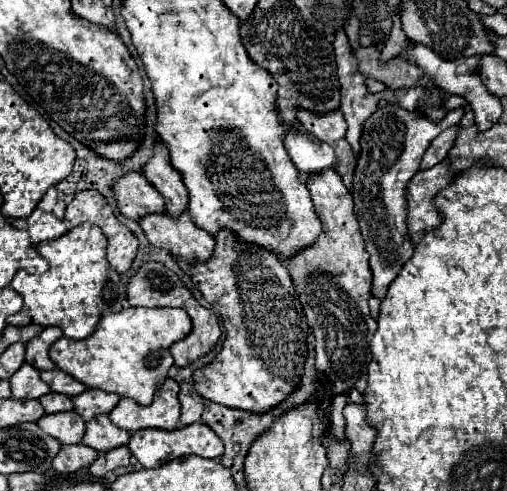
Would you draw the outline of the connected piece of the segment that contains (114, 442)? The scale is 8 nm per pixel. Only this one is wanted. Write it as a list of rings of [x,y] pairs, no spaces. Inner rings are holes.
[[[106,414],[102,416],[96,416],[94,420],[90,420],[86,424],[86,434],[82,438],[82,444],[94,448],[96,452],[104,454],[112,448],[118,448],[118,446],[126,446],[130,440],[130,432],[114,426],[110,422],[110,418]]]

